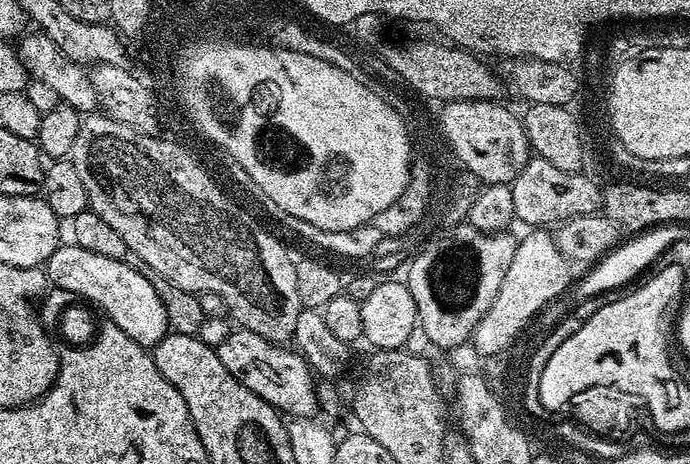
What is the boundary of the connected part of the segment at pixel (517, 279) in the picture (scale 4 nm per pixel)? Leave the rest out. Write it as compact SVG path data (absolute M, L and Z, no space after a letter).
M532 230L525 240L521 239L514 250L514 258L510 258L510 266L506 269L506 278L502 278L502 290L498 290L498 298L486 310L482 322L472 332L471 347L477 353L492 352L499 354L515 334L516 328L524 321L524 316L536 312L549 297L562 294L564 283L570 271L570 265L556 245L556 237L548 230Z

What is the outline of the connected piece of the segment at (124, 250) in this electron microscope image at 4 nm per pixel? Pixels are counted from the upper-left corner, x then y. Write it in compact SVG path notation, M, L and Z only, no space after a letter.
M85 210L82 214L72 217L70 227L72 227L71 239L78 246L82 246L82 250L94 250L94 254L102 254L102 258L121 260L126 266L130 266L130 270L138 270L138 274L142 274L146 278L146 282L150 282L150 286L154 286L154 290L158 290L158 298L162 298L162 306L166 306L166 318L171 331L187 336L197 335L199 326L205 318L197 293L182 290L182 286L174 286L174 282L166 282L166 278L162 278L162 274L158 274L158 270L150 270L146 266L146 262L142 262L142 258L138 258L138 254L134 254L134 250L126 247L122 238L118 238L114 226L102 222L102 218L96 212Z

